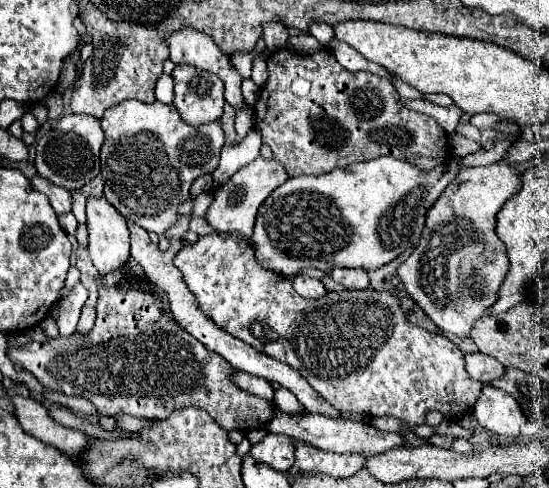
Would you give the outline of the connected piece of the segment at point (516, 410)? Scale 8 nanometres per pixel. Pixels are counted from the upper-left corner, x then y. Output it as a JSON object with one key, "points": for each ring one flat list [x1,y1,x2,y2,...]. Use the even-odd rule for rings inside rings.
{"points":[[484,385,482,395,474,405,474,415,486,431,508,439,516,439,526,425,526,417,514,397,492,385]]}

